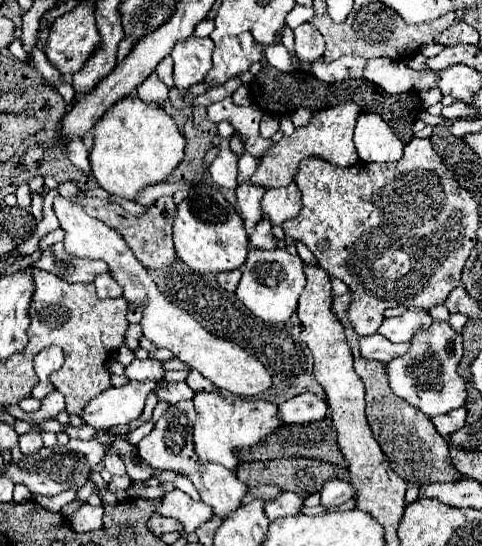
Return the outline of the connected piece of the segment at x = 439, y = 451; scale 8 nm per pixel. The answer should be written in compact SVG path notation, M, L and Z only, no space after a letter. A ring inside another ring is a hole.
M347 292L343 296L333 296L331 310L345 330L345 338L349 342L353 362L355 362L353 364L355 372L359 374L359 378L363 380L365 390L367 390L365 392L367 394L367 410L365 410L367 422L369 422L369 428L373 430L375 440L379 442L381 450L385 452L385 456L389 460L389 466L405 482L421 484L421 486L433 484L433 482L461 480L463 476L453 468L447 440L441 434L437 434L437 430L433 428L433 422L423 412L419 412L411 404L405 404L405 400L401 400L401 398L393 396L393 392L389 392L389 382L385 380L385 364L381 364L377 360L361 360L361 354L357 352L359 336L353 330L349 330L349 320L345 320L345 308L349 306L349 300L351 300L351 292Z

